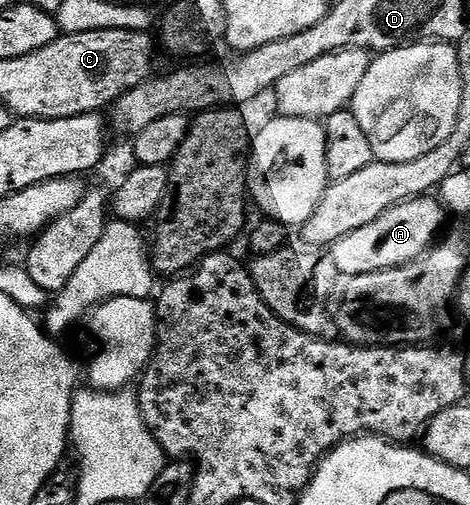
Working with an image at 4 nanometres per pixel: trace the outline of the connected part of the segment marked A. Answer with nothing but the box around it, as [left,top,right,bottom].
[331,194,447,278]

